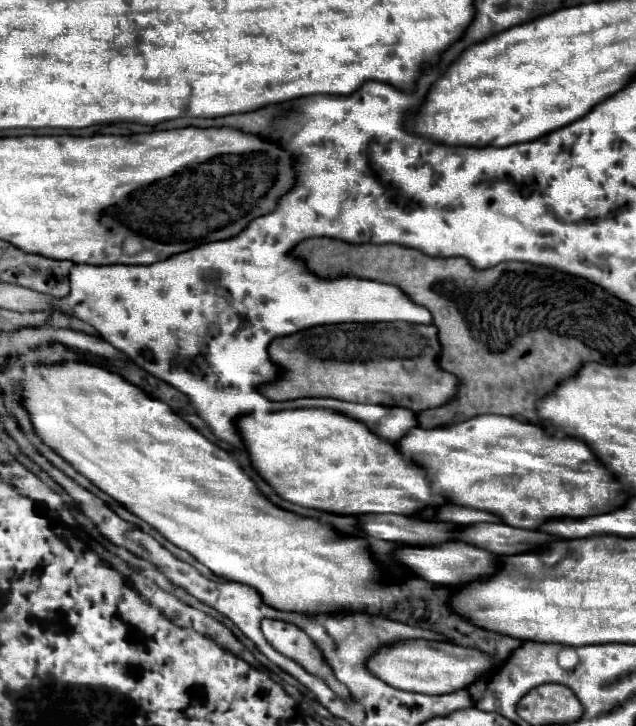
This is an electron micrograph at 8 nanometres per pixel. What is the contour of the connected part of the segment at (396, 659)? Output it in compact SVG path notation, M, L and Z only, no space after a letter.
M400 640L384 644L370 656L368 664L370 672L378 676L382 682L406 690L406 692L420 692L420 694L448 694L472 684L480 674L496 670L500 662L490 662L480 650L456 646L450 642L436 642L436 640Z

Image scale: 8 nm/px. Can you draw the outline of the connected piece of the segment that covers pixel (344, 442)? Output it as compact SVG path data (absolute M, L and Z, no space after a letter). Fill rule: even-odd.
M298 408L298 410L276 410L276 412L252 412L252 414L244 414L242 418L238 418L238 436L242 436L242 446L250 458L250 464L252 468L274 488L274 492L290 502L290 504L298 504L298 506L304 506L304 508L314 508L314 510L324 510L324 512L334 512L334 514L406 514L406 516L412 516L416 514L420 508L424 506L432 506L432 508L438 508L442 506L444 502L432 492L430 484L426 482L424 478L424 472L412 464L410 460L406 460L396 448L392 442L386 442L386 440L380 440L378 436L374 436L362 422L358 420L352 420L344 414L338 414L334 410L320 410L320 408Z

